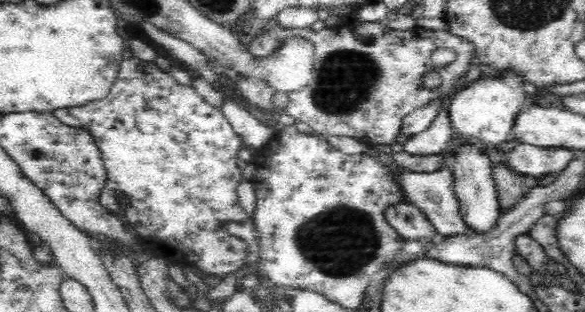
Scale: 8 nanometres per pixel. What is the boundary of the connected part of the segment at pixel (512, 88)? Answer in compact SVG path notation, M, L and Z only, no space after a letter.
M505 71L503 79L479 79L469 83L461 92L457 93L449 107L449 120L453 129L467 141L478 143L507 143L509 134L516 129L520 117L521 107L525 105L527 93L523 89L523 80Z

